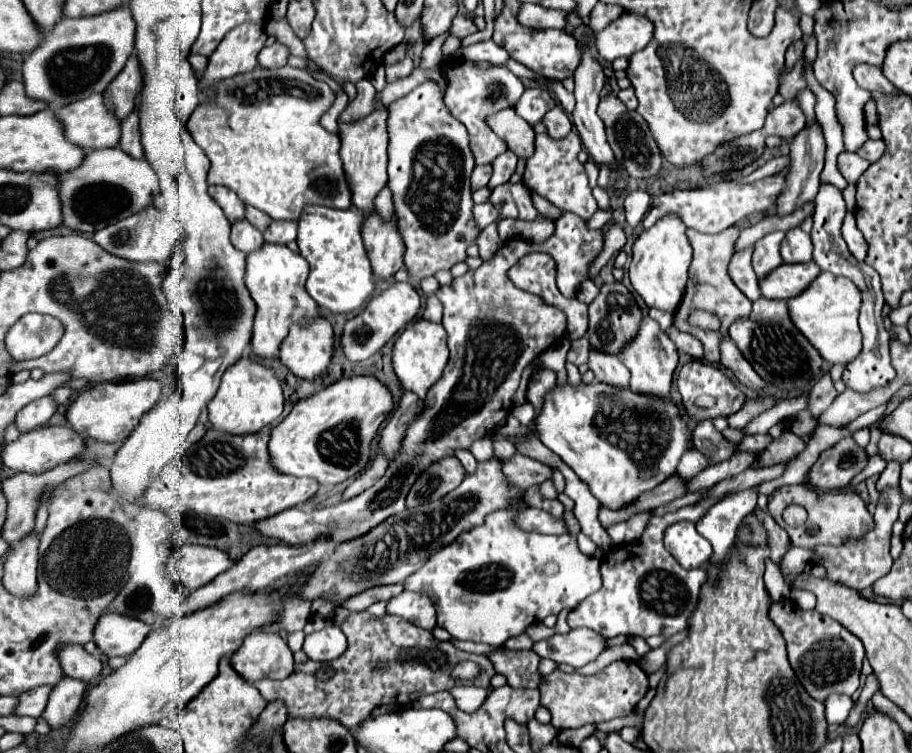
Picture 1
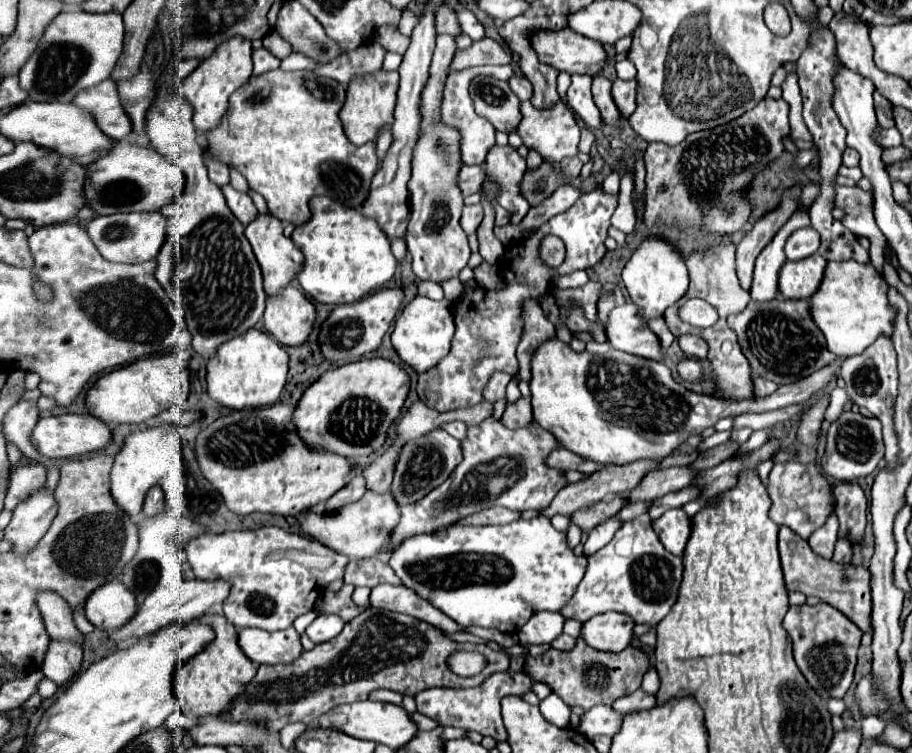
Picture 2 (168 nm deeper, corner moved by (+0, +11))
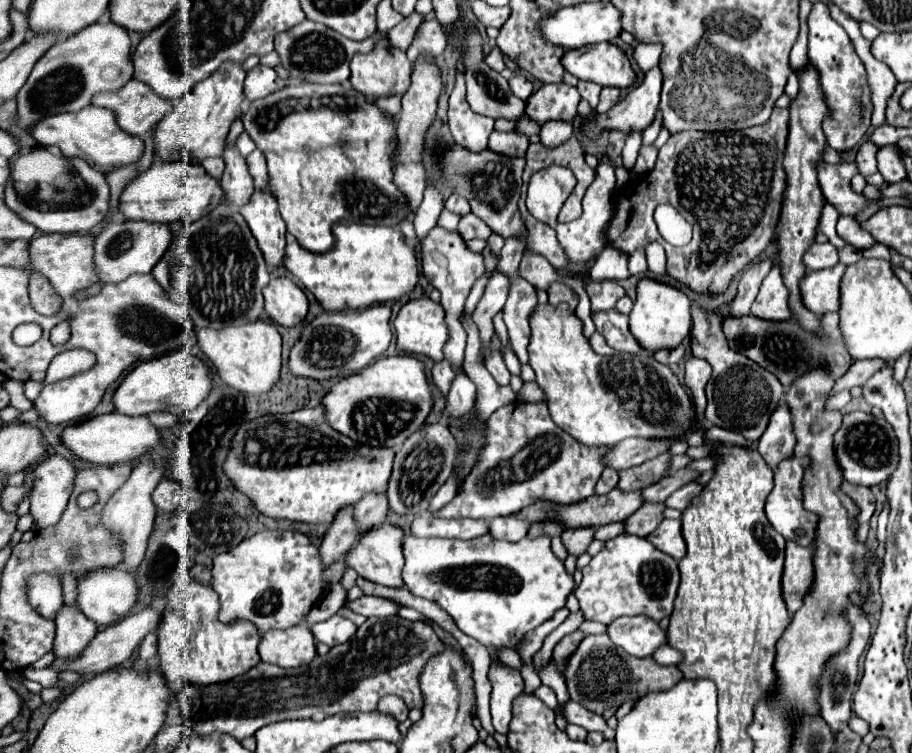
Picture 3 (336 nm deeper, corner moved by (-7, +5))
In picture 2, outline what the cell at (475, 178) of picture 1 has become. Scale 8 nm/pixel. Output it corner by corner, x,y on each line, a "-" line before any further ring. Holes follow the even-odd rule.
461,166
457,186
459,186
463,196
469,196
469,194
479,192
483,178
485,178
485,172
483,172
481,166

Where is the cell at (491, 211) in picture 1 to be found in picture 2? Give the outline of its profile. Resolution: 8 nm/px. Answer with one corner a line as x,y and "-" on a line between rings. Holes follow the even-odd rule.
481,204
463,208
463,214
461,214
461,226
463,226
463,230
465,230
467,234
473,234
473,232
479,228
481,220
483,220
483,206
481,206

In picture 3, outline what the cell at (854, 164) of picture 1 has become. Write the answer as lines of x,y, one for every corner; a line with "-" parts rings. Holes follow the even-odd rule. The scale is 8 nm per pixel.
864,142
864,144
858,146
856,166
858,166
858,174
862,174
864,178
878,172
878,168
876,168
876,148
878,146
874,146
872,142

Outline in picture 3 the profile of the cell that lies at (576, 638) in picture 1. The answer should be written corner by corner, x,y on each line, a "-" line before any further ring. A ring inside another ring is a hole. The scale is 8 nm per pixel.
622,616
608,624
606,634
616,646
638,658
652,656
652,652
666,642
666,634
648,616

